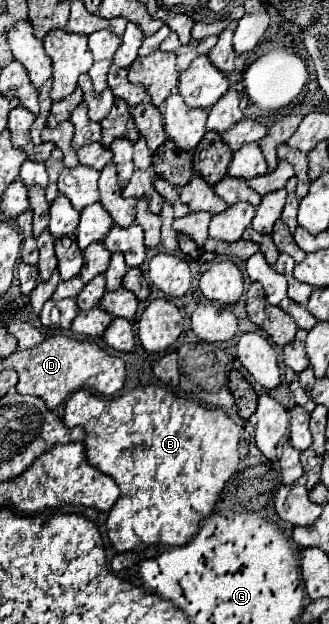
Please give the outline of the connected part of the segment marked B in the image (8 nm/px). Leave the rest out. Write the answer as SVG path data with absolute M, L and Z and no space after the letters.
M139 386L117 398L103 398L89 390L75 392L65 404L63 422L85 428L87 458L109 474L121 488L121 496L107 516L107 534L117 552L139 552L151 544L181 546L213 510L225 482L239 466L239 428L221 408L205 408L191 398L181 398L163 386Z

